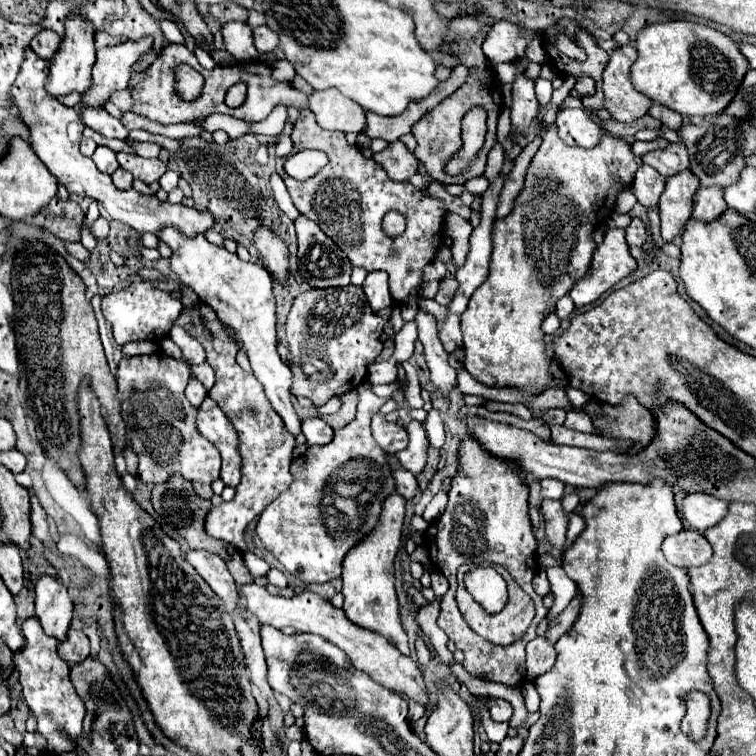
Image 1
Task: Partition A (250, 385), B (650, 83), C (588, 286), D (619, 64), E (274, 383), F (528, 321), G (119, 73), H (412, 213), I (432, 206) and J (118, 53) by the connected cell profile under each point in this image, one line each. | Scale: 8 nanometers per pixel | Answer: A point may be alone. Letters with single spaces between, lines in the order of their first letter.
A
B
C
D
E
F
G J
H I

